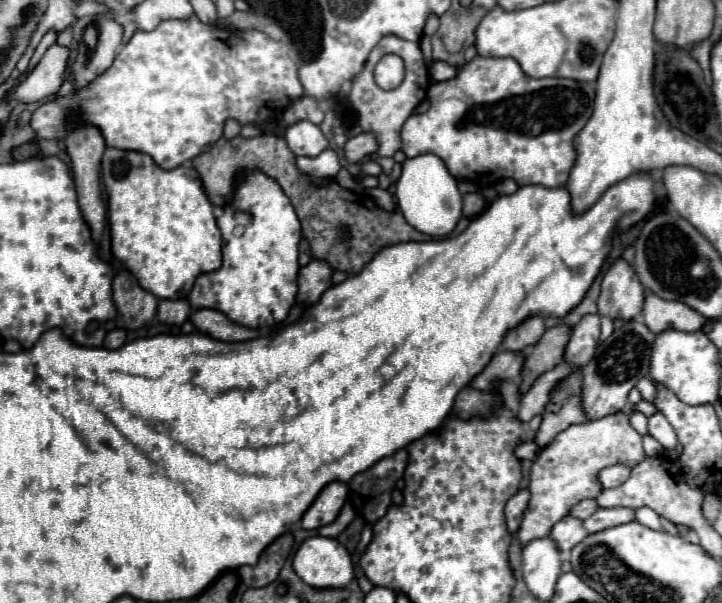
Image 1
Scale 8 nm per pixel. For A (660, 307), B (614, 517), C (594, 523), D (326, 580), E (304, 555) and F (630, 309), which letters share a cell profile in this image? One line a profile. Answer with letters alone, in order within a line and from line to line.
A
B C
D E
F

